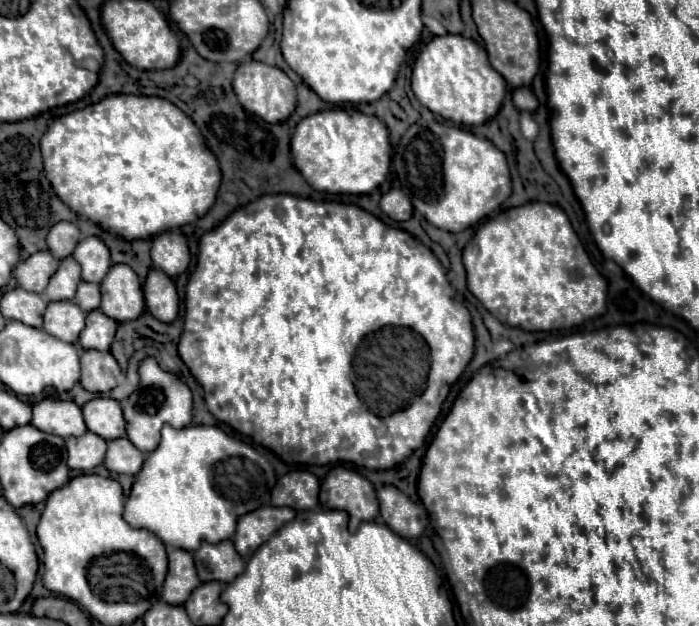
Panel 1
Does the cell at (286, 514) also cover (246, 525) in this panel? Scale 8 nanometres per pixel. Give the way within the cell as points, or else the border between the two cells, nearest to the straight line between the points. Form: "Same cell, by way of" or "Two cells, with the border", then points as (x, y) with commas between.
Same cell, by way of (257, 526)

